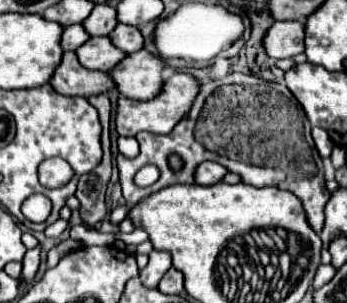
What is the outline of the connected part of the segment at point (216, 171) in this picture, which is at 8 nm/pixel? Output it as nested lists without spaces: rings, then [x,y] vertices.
[[[204,161],[194,171],[194,183],[198,183],[198,185],[214,185],[224,175],[226,175],[226,169],[222,165],[212,163],[212,161]]]

